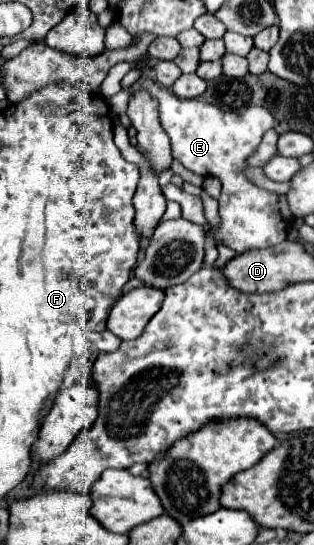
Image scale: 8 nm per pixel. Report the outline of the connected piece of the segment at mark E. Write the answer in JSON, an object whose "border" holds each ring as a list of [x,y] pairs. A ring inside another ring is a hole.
{"border":[[[140,77],[130,87],[130,95],[136,95],[136,91],[148,91],[152,99],[156,99],[160,125],[170,137],[172,157],[178,159],[192,173],[198,173],[202,177],[214,175],[220,179],[222,223],[214,237],[236,253],[282,243],[288,235],[286,229],[290,229],[294,223],[294,215],[288,207],[286,195],[276,195],[272,191],[260,189],[244,175],[244,169],[248,169],[248,157],[258,149],[264,133],[274,125],[274,117],[270,115],[270,111],[264,107],[248,107],[242,113],[222,111],[220,107],[198,99],[178,99],[170,89],[146,77]]]}

